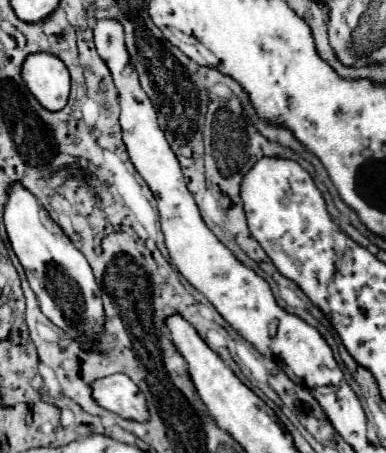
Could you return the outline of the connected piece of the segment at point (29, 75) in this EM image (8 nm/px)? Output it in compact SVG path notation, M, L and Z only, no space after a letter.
M50 53L30 55L22 67L22 79L44 109L64 109L70 95L70 73L58 57Z

